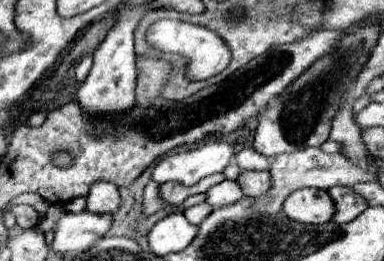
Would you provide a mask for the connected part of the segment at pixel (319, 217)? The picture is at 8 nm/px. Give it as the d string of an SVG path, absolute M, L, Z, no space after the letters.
M299 189L289 195L283 203L283 213L293 221L303 223L329 223L335 215L335 203L327 191L321 189Z

